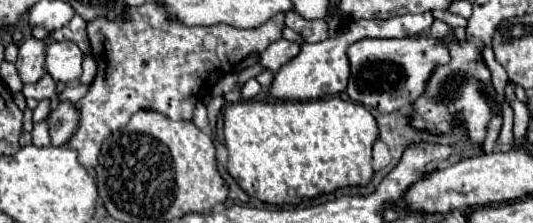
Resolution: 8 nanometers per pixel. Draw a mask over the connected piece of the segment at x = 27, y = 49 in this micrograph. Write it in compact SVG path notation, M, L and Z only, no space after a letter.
M25 39L19 45L19 57L17 57L17 71L23 83L37 83L43 75L43 57L45 57L45 43L39 39Z

